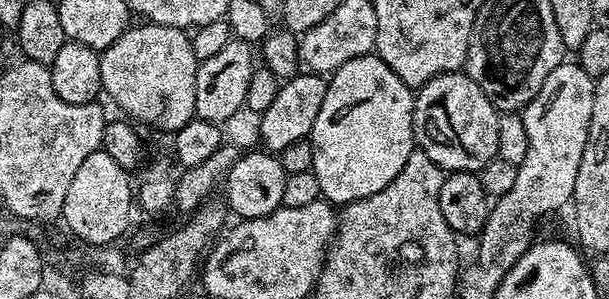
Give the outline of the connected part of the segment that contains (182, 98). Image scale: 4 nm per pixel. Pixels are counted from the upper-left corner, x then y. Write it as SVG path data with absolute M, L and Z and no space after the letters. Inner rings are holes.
M151 22L141 25L130 26L122 35L118 36L117 41L112 42L100 53L101 89L125 112L121 113L129 121L135 122L137 125L153 124L154 127L168 132L167 134L174 134L196 116L195 91L197 90L199 60L194 54L191 37L185 29Z

